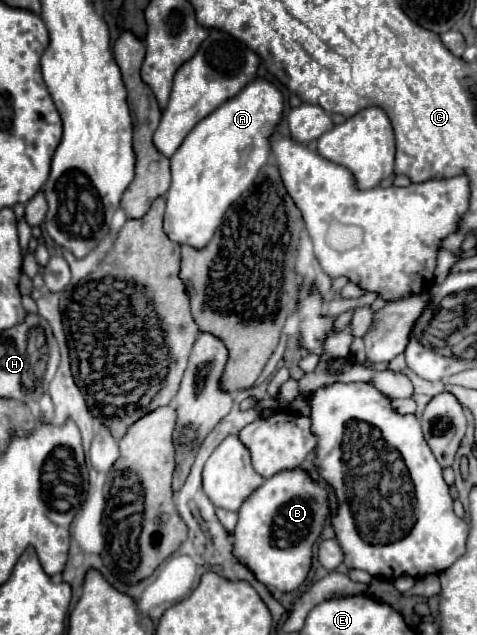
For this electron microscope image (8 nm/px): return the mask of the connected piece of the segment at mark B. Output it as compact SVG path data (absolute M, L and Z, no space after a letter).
M302 468L282 470L264 480L264 484L242 504L238 516L236 530L232 532L238 560L244 562L264 586L282 592L296 590L306 580L312 546L320 538L324 522L330 518L328 490L316 484Z

